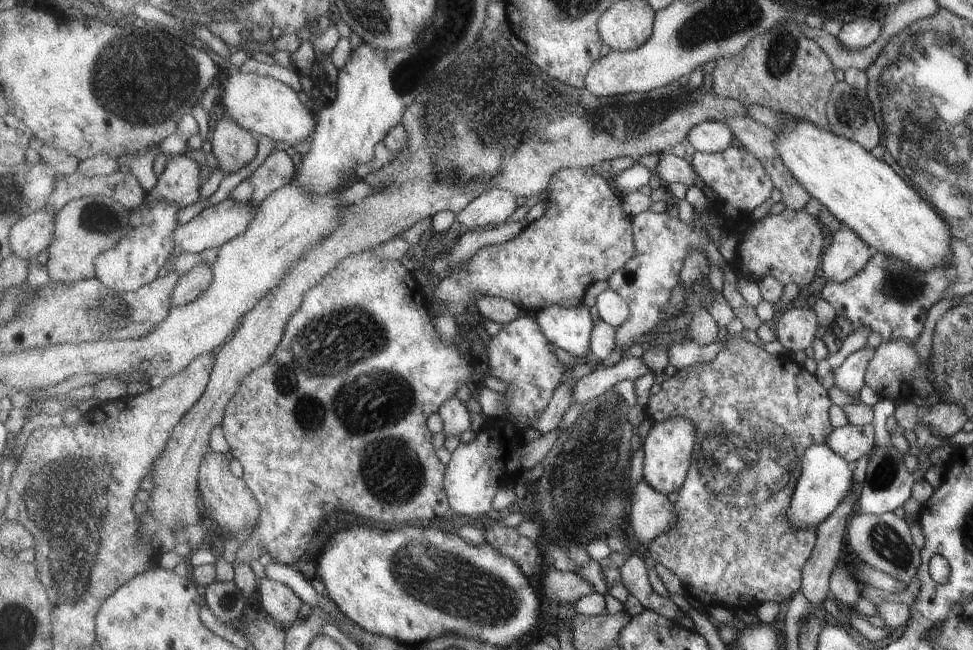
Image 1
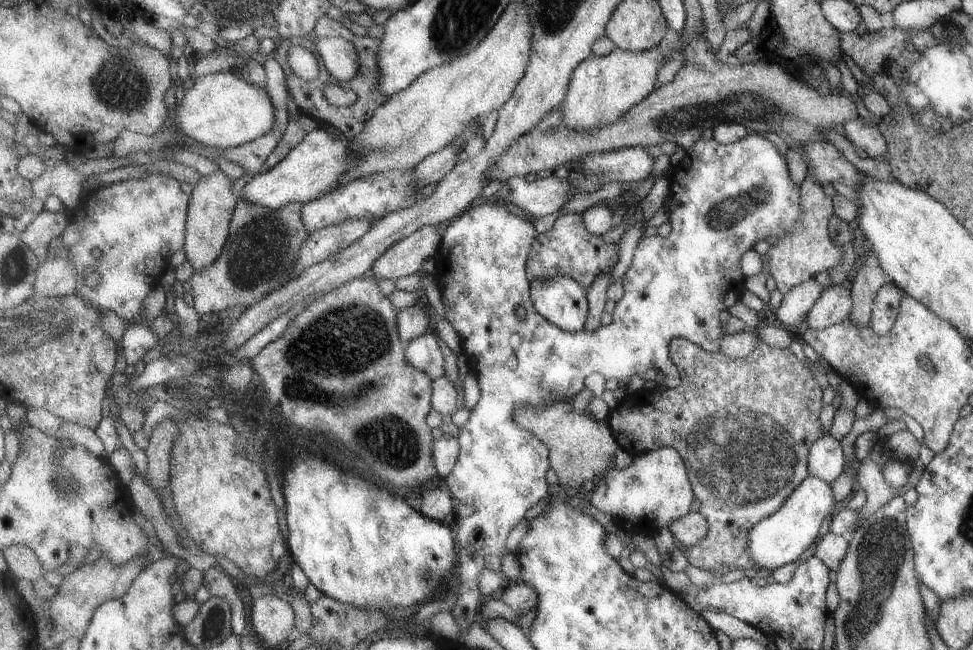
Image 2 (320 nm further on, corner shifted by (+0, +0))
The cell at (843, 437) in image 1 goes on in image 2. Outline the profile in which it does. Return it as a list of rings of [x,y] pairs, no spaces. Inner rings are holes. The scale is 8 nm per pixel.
[[[828,434],[808,451],[808,476],[830,484],[842,473],[843,465],[840,442]]]

